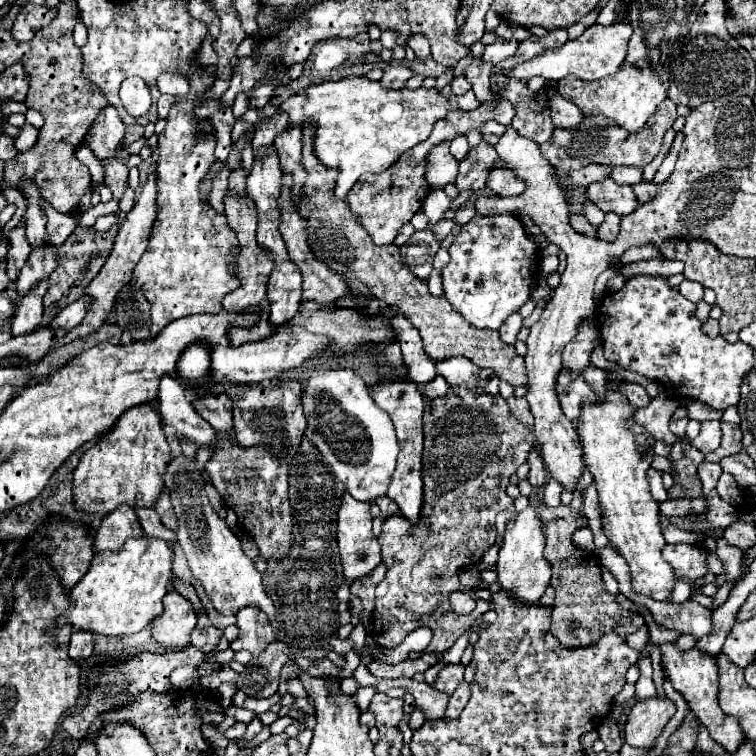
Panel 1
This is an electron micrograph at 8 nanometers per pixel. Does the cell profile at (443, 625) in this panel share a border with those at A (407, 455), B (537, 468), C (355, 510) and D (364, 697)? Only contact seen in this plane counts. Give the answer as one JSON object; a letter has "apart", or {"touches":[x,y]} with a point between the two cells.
{"A":{"touches":[420,474]},"B":{"touches":[529,453]},"C":{"touches":[381,548]},"D":"apart"}

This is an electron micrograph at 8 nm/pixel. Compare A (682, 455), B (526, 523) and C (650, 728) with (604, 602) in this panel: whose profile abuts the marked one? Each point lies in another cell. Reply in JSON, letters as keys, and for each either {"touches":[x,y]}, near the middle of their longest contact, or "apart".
{"A":"apart","B":{"touches":[544,546]},"C":"apart"}

